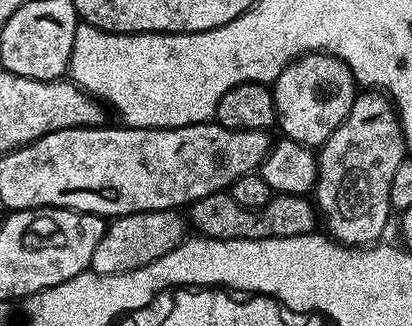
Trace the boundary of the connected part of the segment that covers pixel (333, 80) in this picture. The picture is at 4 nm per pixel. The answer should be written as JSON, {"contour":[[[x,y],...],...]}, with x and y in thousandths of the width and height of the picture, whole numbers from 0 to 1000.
{"contour":[[[735,163],[718,175],[706,199],[684,209],[660,270],[682,417],[755,451],[779,451],[796,414],[835,377],[874,282],[850,209],[801,163]]]}

